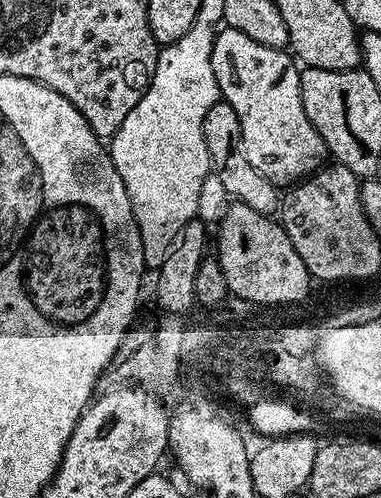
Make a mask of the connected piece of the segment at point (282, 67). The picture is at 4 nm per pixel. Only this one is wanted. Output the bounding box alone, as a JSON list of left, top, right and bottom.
[211,26,329,189]

